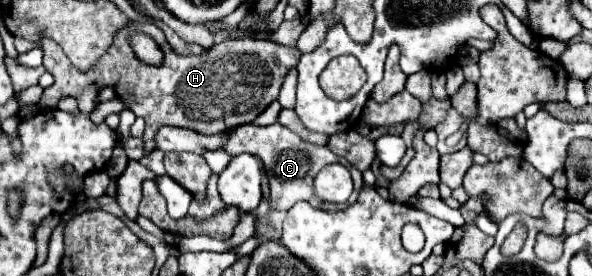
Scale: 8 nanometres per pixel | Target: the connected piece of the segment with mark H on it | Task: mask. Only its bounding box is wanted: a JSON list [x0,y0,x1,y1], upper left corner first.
[39,22,301,154]

